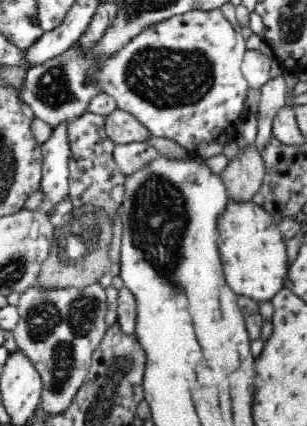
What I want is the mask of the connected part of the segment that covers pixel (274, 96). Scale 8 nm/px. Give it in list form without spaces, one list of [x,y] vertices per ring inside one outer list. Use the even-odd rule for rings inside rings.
[[[282,75],[270,79],[261,86],[260,104],[256,108],[257,113],[257,137],[255,144],[260,152],[272,131],[272,120],[276,118],[278,110],[287,106],[285,101],[288,86]]]

